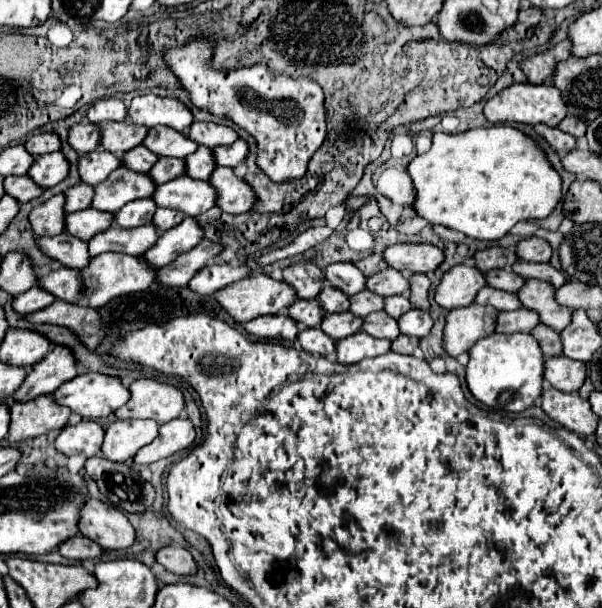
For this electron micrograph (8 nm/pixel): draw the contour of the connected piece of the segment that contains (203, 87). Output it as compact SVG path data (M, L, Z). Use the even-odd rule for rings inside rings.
M203 37L187 41L181 47L171 47L163 51L163 59L169 65L171 73L179 79L181 87L189 93L189 99L195 107L205 109L213 115L223 113L227 119L237 123L241 129L251 133L257 141L257 167L273 181L285 183L293 179L301 179L307 173L307 163L313 153L325 141L325 107L323 107L323 89L317 81L309 77L289 77L289 75L273 75L267 65L255 63L245 69L213 69L213 41L205 41Z

